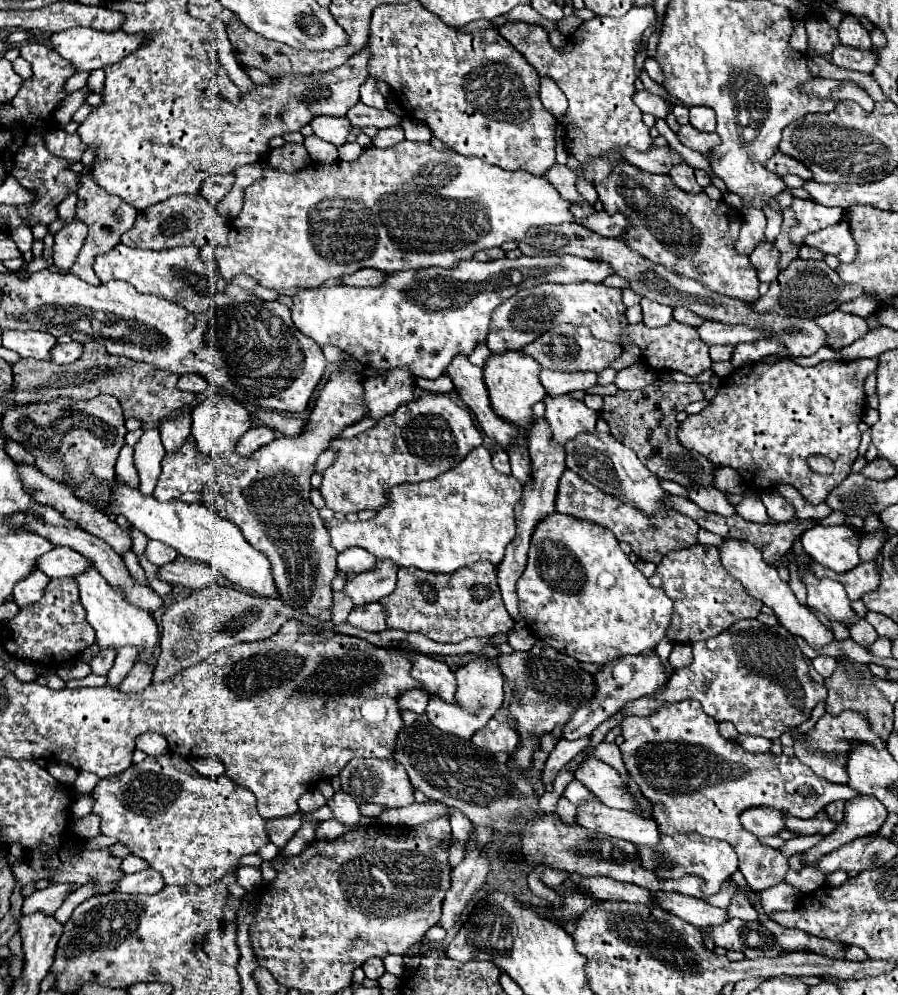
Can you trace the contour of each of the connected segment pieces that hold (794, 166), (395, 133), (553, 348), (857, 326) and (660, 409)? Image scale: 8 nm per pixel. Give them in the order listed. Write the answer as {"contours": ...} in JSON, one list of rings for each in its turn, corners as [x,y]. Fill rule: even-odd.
{"contours":[[[[776,151],[768,161],[766,161],[766,167],[778,175],[798,175],[802,177],[804,181],[810,181],[812,175],[810,175],[810,169],[804,167],[804,163],[798,163],[796,159],[790,159],[788,155],[782,155],[780,151]]],[[[390,127],[390,129],[382,129],[378,131],[378,135],[372,139],[372,145],[378,149],[386,149],[390,145],[396,145],[404,141],[404,131],[402,127]]],[[[560,325],[554,327],[552,331],[540,335],[534,343],[526,345],[522,349],[526,355],[534,357],[542,367],[554,369],[554,371],[594,371],[602,373],[610,361],[620,357],[622,347],[616,343],[606,343],[600,339],[594,339],[590,335],[588,327],[574,327],[574,325]]],[[[834,311],[834,313],[822,315],[816,319],[816,323],[826,333],[826,347],[830,347],[834,351],[848,347],[850,343],[854,343],[856,339],[860,339],[862,335],[866,335],[870,331],[866,319],[844,313],[844,311]]],[[[654,381],[652,385],[640,391],[620,391],[614,397],[604,397],[604,407],[600,415],[610,425],[612,435],[620,443],[636,451],[638,459],[642,459],[642,463],[656,475],[668,481],[676,481],[680,485],[684,483],[684,485],[708,487],[712,485],[712,477],[714,477],[712,463],[698,453],[694,455],[692,451],[682,447],[676,439],[676,431],[680,425],[676,421],[676,413],[684,411],[684,407],[692,401],[700,401],[702,395],[704,393],[698,383],[684,385],[676,381]]]]}

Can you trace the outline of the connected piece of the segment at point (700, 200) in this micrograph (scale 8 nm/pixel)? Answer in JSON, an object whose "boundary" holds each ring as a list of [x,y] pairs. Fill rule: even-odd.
{"boundary":[[[620,159],[616,167],[612,167],[610,175],[602,183],[594,183],[598,191],[598,199],[604,203],[604,211],[614,215],[614,213],[624,213],[632,227],[624,235],[626,243],[636,249],[642,257],[648,257],[654,263],[664,265],[666,269],[674,271],[676,275],[686,275],[698,283],[702,283],[708,291],[720,293],[732,299],[742,299],[744,303],[754,303],[760,293],[758,293],[758,277],[756,269],[750,265],[748,255],[740,255],[734,251],[734,243],[738,239],[738,231],[742,225],[742,219],[738,215],[722,213],[720,209],[726,209],[720,201],[712,201],[706,193],[686,193],[678,189],[668,175],[652,175],[646,171],[640,171],[638,167],[626,163]]]}

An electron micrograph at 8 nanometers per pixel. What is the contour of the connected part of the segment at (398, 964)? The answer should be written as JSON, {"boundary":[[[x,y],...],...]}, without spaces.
{"boundary":[[[384,957],[384,965],[386,965],[386,971],[396,975],[396,977],[404,977],[404,965],[402,965],[402,957]]]}

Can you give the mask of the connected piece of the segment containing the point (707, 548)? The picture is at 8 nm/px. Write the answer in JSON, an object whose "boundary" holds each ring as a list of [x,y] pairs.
{"boundary":[[[696,545],[682,551],[672,551],[656,565],[654,575],[648,581],[650,585],[664,589],[664,593],[674,601],[670,631],[666,631],[666,639],[672,643],[696,643],[710,639],[726,631],[732,623],[754,619],[762,609],[762,603],[750,597],[742,583],[724,571],[714,545]]]}

